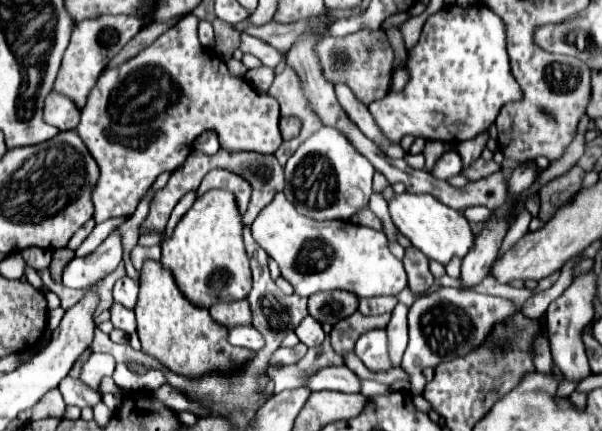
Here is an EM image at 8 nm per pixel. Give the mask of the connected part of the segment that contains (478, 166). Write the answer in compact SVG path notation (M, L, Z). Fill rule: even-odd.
M479 159L479 161L475 161L471 167L463 169L461 175L465 175L469 181L479 181L479 179L483 179L483 177L487 177L487 175L499 171L499 169L501 169L501 167L495 165L493 159L491 159L491 161L483 161L483 159Z

